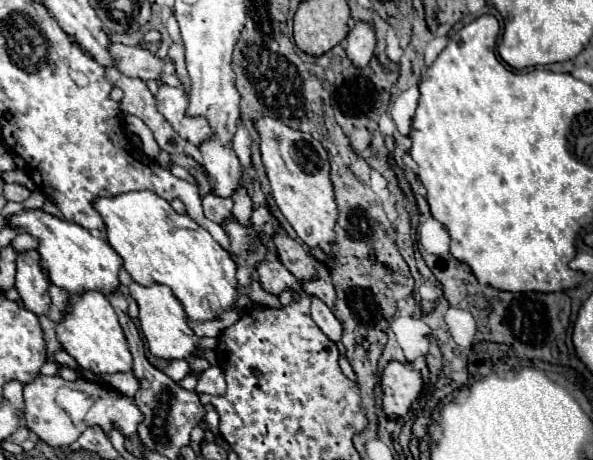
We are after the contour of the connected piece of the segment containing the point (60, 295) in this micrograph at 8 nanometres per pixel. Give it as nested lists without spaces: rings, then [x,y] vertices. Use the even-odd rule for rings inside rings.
[[[50,284],[48,286],[48,294],[50,294],[50,298],[52,298],[52,318],[58,318],[60,314],[64,314],[64,306],[66,306],[66,300],[68,300],[68,292],[66,290],[62,290],[62,288],[58,288],[58,286],[54,286],[54,284]]]

